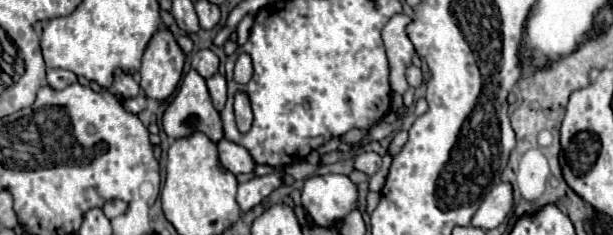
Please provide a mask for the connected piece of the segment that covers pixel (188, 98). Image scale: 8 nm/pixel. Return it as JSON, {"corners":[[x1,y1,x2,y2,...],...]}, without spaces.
{"corners":[[189,70,183,76,183,80,181,80,181,84,177,88,177,94,173,94,169,106,165,108,165,112,163,112,163,130,171,138,185,138,185,136,189,136,193,132,203,132,213,142,219,142,223,138,219,112,211,104,211,96,209,96,205,78,201,74,197,74,195,70]]}

